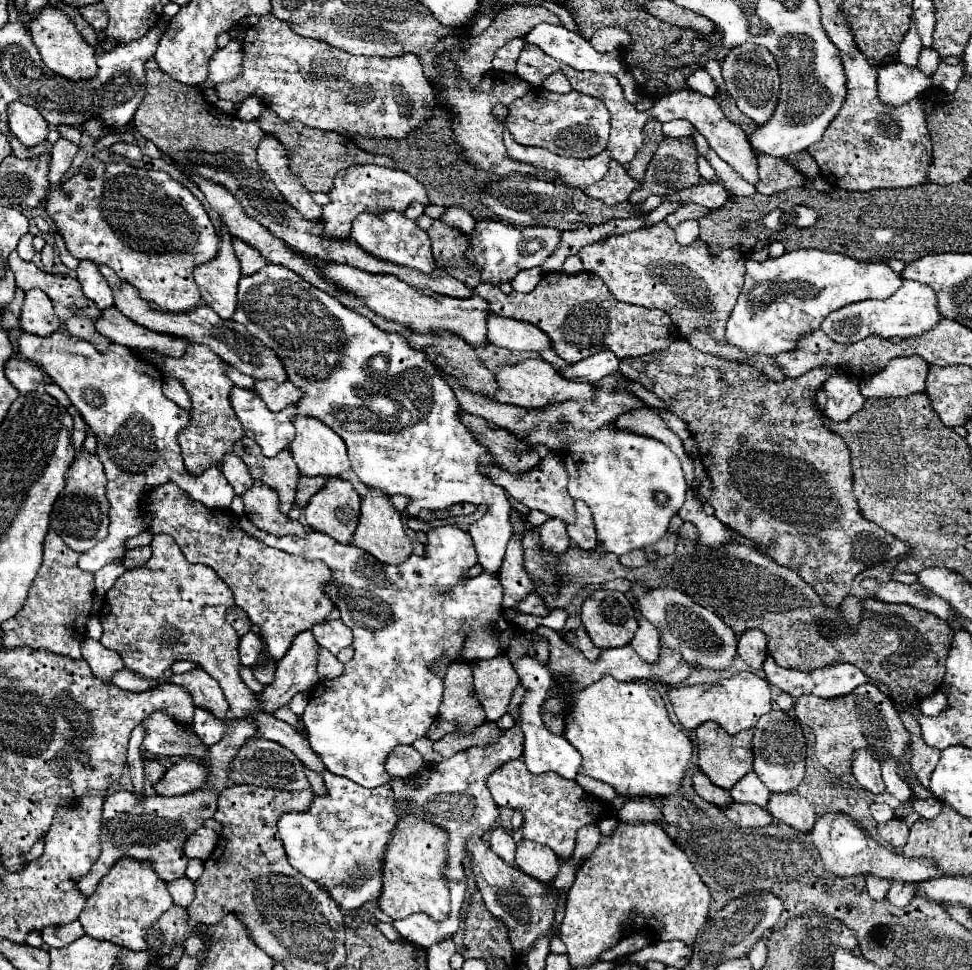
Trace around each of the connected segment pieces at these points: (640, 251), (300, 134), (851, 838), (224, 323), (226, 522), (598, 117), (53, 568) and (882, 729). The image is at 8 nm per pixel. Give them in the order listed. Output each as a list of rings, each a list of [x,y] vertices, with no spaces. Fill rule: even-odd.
[[[665,222],[583,246],[579,258],[585,270],[597,274],[617,300],[665,310],[683,334],[705,330],[717,340],[725,338],[725,324],[743,288],[745,274],[745,256],[737,250],[723,250],[713,258],[701,240],[681,246]]]
[[[265,108],[261,118],[257,118],[257,122],[259,122],[259,126],[265,134],[275,136],[283,146],[287,146],[291,170],[293,170],[293,174],[297,174],[297,178],[303,182],[303,186],[309,192],[329,192],[333,188],[335,174],[339,170],[345,170],[349,166],[353,166],[353,164],[381,164],[381,166],[387,166],[387,168],[397,168],[391,158],[367,154],[361,148],[357,148],[351,138],[345,138],[343,134],[307,128],[297,120],[285,122],[285,120],[277,118],[277,114],[271,108]]]
[[[827,812],[817,818],[813,830],[813,844],[817,846],[821,860],[825,864],[825,870],[835,876],[855,876],[855,874],[877,874],[887,880],[903,880],[903,882],[925,882],[929,878],[947,876],[937,870],[935,862],[929,862],[925,858],[905,858],[899,852],[887,850],[877,840],[869,838],[865,830],[861,830],[853,818],[841,812]]]
[[[99,266],[99,272],[109,280],[109,286],[113,290],[115,296],[115,306],[133,322],[153,330],[153,332],[163,332],[163,334],[171,334],[171,336],[181,336],[187,338],[191,342],[197,344],[205,344],[209,346],[219,358],[223,358],[225,362],[229,362],[231,366],[235,366],[237,370],[241,370],[243,374],[249,374],[255,380],[275,380],[277,384],[287,382],[287,374],[285,368],[281,364],[281,360],[277,358],[277,354],[273,354],[267,346],[263,346],[263,342],[259,342],[259,338],[253,338],[241,324],[233,322],[233,320],[221,320],[217,314],[213,314],[213,310],[209,310],[209,306],[197,306],[189,312],[181,312],[181,314],[173,314],[173,312],[163,312],[163,310],[151,310],[149,304],[145,300],[139,298],[137,290],[133,286],[129,286],[129,282],[121,280],[111,268]]]
[[[173,482],[149,490],[141,504],[151,514],[151,534],[173,536],[191,564],[205,564],[213,568],[219,578],[229,584],[235,604],[241,606],[249,614],[249,620],[261,628],[273,658],[281,660],[299,632],[309,630],[315,622],[327,620],[329,612],[335,608],[321,590],[329,578],[325,562],[289,556],[265,546],[257,538],[249,538],[239,528],[235,512],[209,510],[201,502],[189,498],[189,494]]]
[[[543,86],[531,88],[525,98],[517,98],[517,102],[509,106],[505,124],[519,144],[545,148],[553,154],[571,158],[591,158],[601,154],[611,130],[609,110],[597,98],[579,92],[555,94],[545,90]]]
[[[55,530],[47,532],[43,564],[33,580],[29,598],[13,618],[1,624],[1,630],[5,632],[3,648],[47,648],[55,654],[81,658],[81,642],[85,640],[85,624],[91,616],[89,610],[95,586],[93,574],[87,574],[77,568],[77,558],[79,554],[69,550],[69,546],[65,546],[65,542]]]
[[[863,684],[849,696],[833,700],[805,694],[797,698],[793,710],[795,716],[815,732],[817,760],[837,776],[851,772],[851,752],[855,748],[871,748],[877,760],[883,760],[887,754],[893,754],[897,760],[901,760],[909,748],[909,732],[905,730],[893,700],[871,684]]]

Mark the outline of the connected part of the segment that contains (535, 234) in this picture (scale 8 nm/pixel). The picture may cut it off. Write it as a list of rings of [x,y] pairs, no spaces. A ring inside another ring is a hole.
[[[477,220],[475,230],[467,238],[469,248],[465,250],[465,260],[481,272],[481,282],[499,286],[501,282],[511,282],[519,270],[541,266],[559,244],[561,232],[547,226],[519,228],[497,220]]]

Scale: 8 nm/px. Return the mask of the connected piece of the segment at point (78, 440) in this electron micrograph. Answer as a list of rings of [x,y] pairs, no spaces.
[[[73,406],[69,408],[69,414],[73,416],[73,424],[75,424],[73,434],[71,434],[71,440],[73,440],[75,450],[81,450],[81,448],[83,448],[83,440],[85,440],[85,436],[87,436],[87,432],[85,432],[85,422],[83,422],[83,418],[79,416],[79,412],[77,412]]]

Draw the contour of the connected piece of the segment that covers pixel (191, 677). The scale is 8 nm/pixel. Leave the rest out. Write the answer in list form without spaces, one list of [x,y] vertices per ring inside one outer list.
[[[195,668],[185,674],[173,674],[171,680],[165,680],[165,682],[183,686],[191,694],[195,708],[205,708],[219,720],[227,718],[229,706],[225,702],[225,696],[221,694],[221,688],[217,686],[217,682],[205,670]]]

